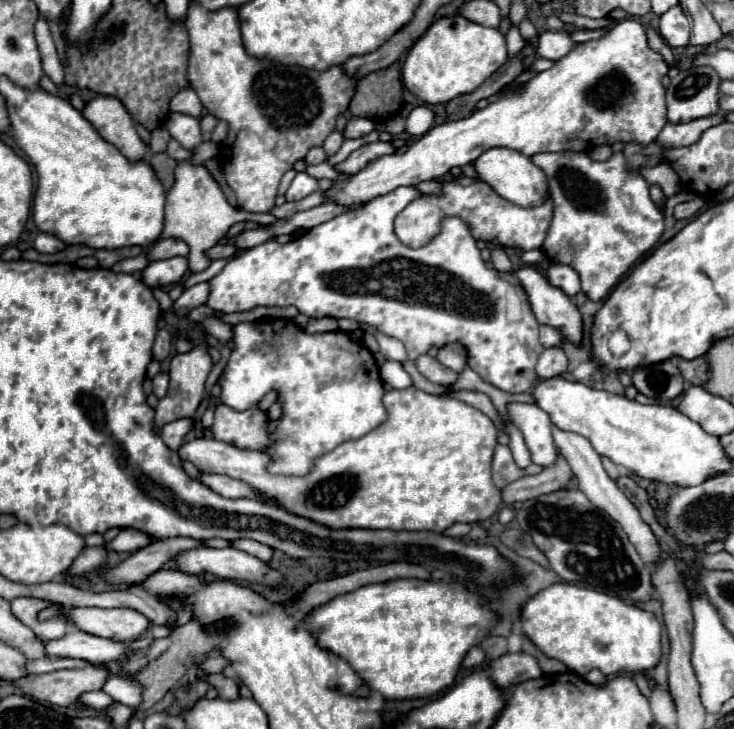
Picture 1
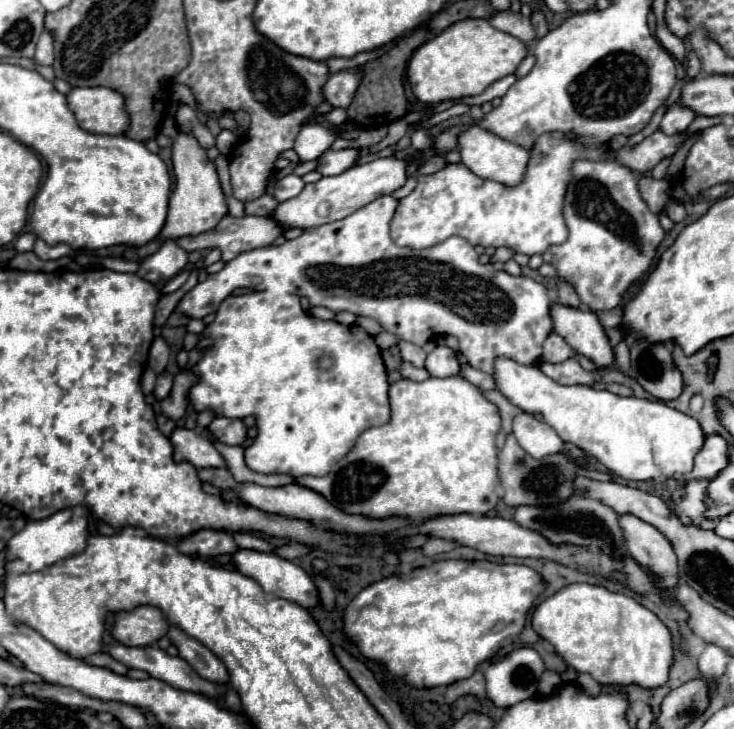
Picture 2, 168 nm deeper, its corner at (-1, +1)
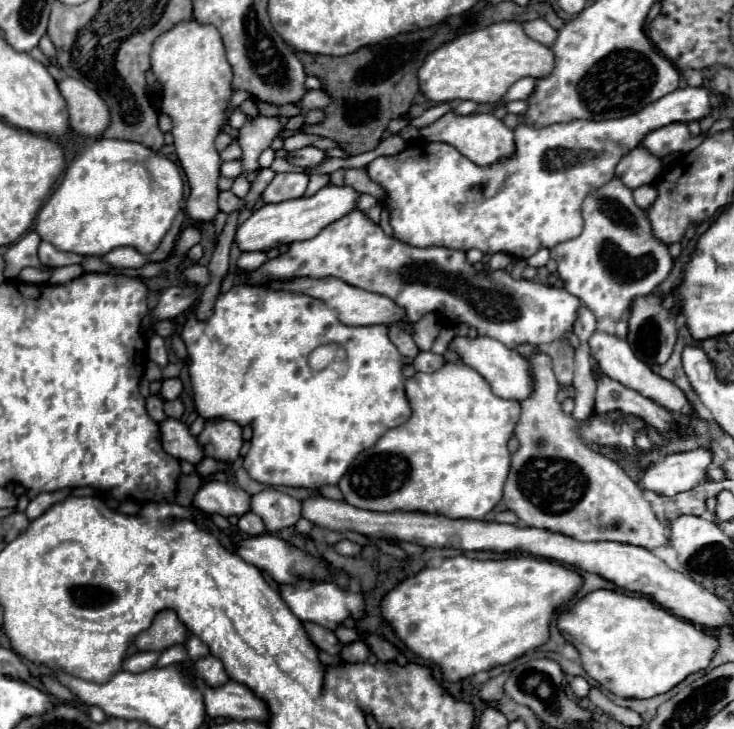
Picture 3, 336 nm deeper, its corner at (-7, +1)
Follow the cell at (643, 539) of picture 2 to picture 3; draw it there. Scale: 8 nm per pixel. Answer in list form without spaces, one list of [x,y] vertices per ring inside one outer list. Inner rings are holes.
[[[540,353],[528,361],[532,365],[532,373],[536,373],[536,393],[532,393],[528,401],[522,401],[522,415],[514,429],[520,445],[516,453],[512,453],[510,473],[504,485],[502,501],[506,503],[506,507],[530,527],[558,531],[576,537],[578,541],[620,541],[628,545],[640,545],[650,551],[668,545],[668,537],[664,535],[666,527],[652,511],[652,505],[644,499],[642,489],[626,475],[626,471],[618,463],[586,447],[586,443],[576,437],[576,421],[572,419],[572,415],[566,415],[556,401],[558,381],[552,373],[550,357],[546,353]]]

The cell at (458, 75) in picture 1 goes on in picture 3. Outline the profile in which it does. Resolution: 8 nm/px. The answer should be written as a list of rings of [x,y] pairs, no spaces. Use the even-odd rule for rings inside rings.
[[[500,21],[500,23],[492,23],[484,29],[476,29],[472,33],[464,33],[460,37],[456,37],[454,41],[448,41],[444,45],[440,45],[436,51],[428,53],[422,67],[418,69],[420,75],[420,91],[436,103],[444,103],[444,101],[476,101],[476,103],[498,103],[500,97],[508,91],[508,87],[512,83],[516,83],[522,77],[544,77],[552,71],[554,67],[554,57],[550,47],[532,41],[524,31],[522,25],[516,21]]]

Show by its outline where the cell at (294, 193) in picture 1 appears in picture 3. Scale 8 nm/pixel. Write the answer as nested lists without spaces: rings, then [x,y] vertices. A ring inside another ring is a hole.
[[[278,173],[272,183],[264,189],[262,197],[266,203],[280,203],[302,197],[308,187],[308,175],[304,173]]]

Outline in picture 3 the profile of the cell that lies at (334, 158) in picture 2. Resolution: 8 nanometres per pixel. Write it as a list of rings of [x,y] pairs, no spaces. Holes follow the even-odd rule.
[[[304,147],[304,149],[298,149],[288,155],[288,161],[298,167],[318,167],[320,163],[324,163],[328,159],[330,159],[328,153],[318,147]]]

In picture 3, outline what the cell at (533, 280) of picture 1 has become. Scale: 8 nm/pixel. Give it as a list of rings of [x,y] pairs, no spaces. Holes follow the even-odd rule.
[[[596,329],[590,337],[590,353],[594,363],[602,369],[604,375],[612,377],[614,381],[620,381],[622,385],[628,385],[630,389],[636,389],[638,393],[644,393],[644,397],[652,397],[652,401],[656,401],[658,405],[662,405],[664,409],[672,411],[672,413],[688,413],[688,401],[684,397],[684,393],[680,393],[680,389],[676,389],[676,385],[672,385],[672,381],[664,381],[660,375],[652,373],[652,369],[648,365],[644,365],[630,349],[628,341],[616,337],[616,335],[608,335],[600,329]]]

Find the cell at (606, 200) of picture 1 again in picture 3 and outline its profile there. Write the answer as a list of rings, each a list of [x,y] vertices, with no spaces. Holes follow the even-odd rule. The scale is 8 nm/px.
[[[618,177],[588,193],[582,203],[582,219],[582,233],[572,241],[552,247],[550,257],[558,263],[558,275],[568,293],[592,309],[598,319],[610,317],[620,321],[634,299],[650,295],[668,277],[672,257],[668,247],[654,237],[646,211],[632,199],[632,189]]]

